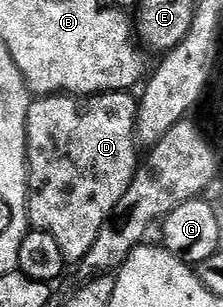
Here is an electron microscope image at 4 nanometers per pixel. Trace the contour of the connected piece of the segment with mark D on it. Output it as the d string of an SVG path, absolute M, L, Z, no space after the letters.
M130 91L101 92L97 96L56 94L32 99L29 106L29 118L27 119L27 218L32 229L48 232L53 234L53 238L57 238L57 246L61 246L61 254L68 265L78 265L79 261L85 258L85 254L89 254L90 248L93 247L93 241L97 239L97 234L101 231L101 226L105 226L105 218L109 218L109 214L113 214L113 206L117 206L117 202L121 202L121 198L125 198L125 190L129 190L129 186L135 180L135 170L141 163L141 152L135 138L135 115L139 105L136 97L134 95L131 97L131 95Z

